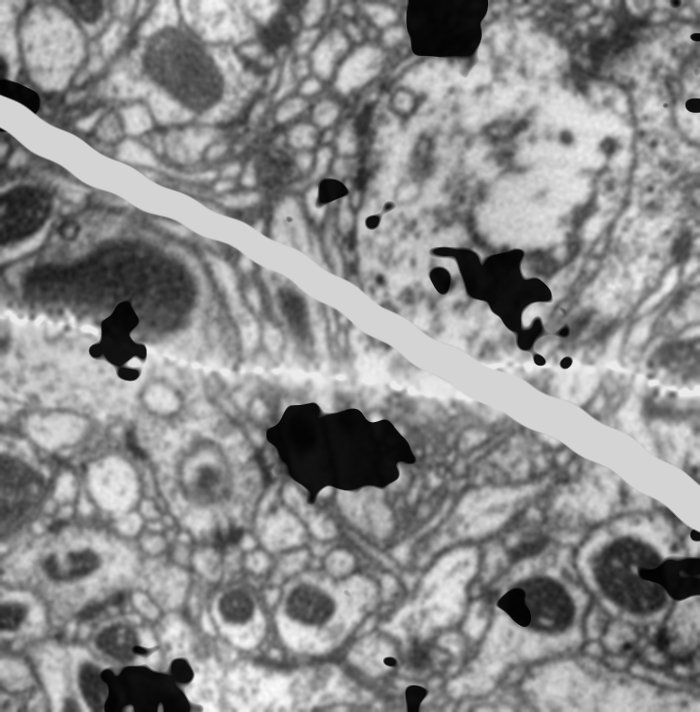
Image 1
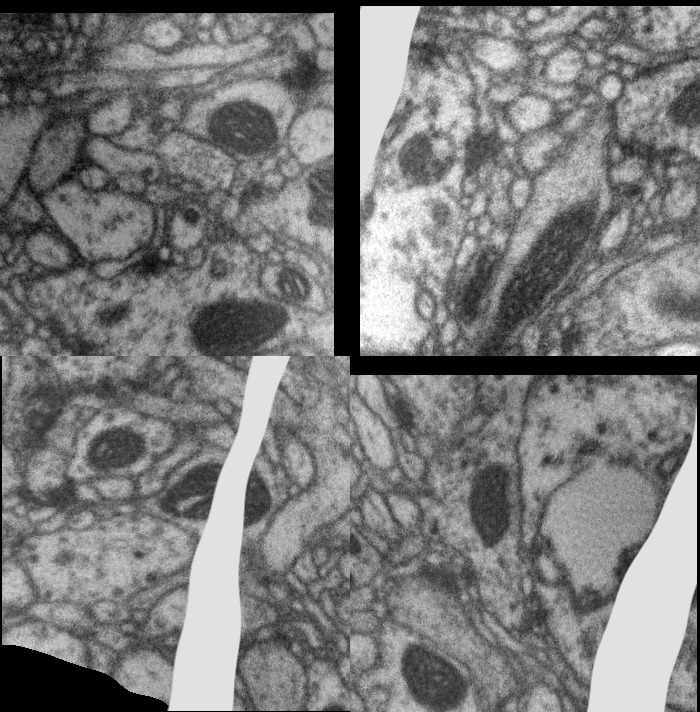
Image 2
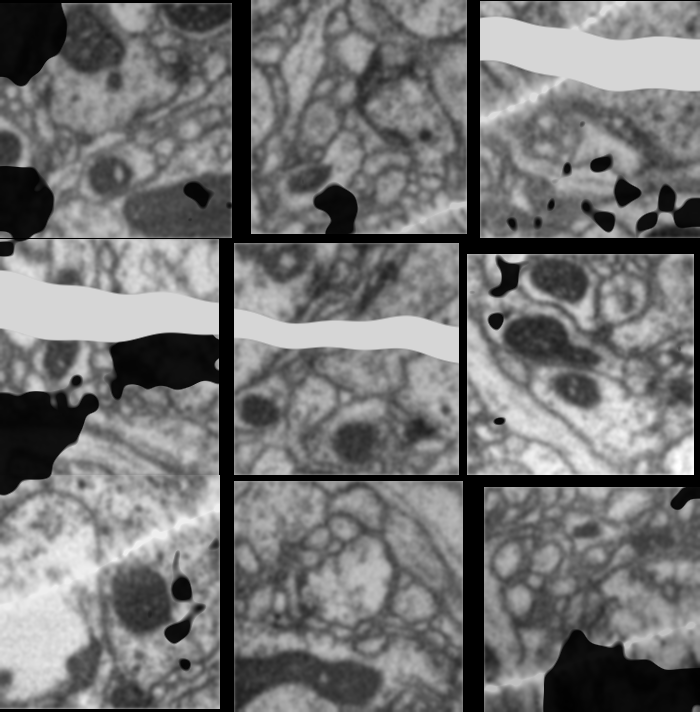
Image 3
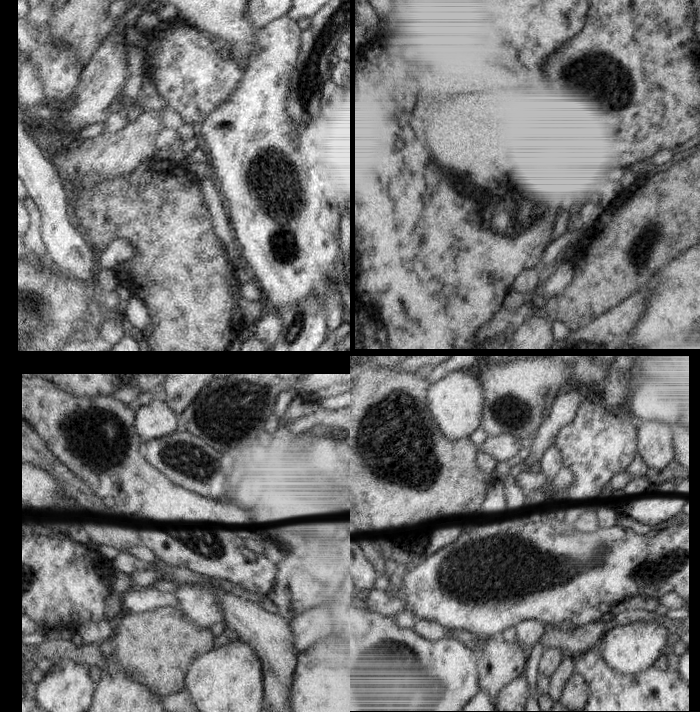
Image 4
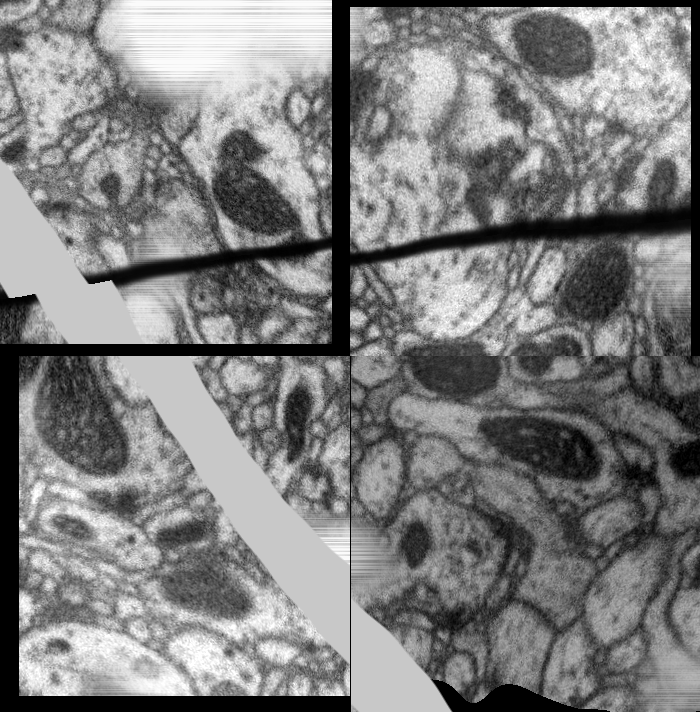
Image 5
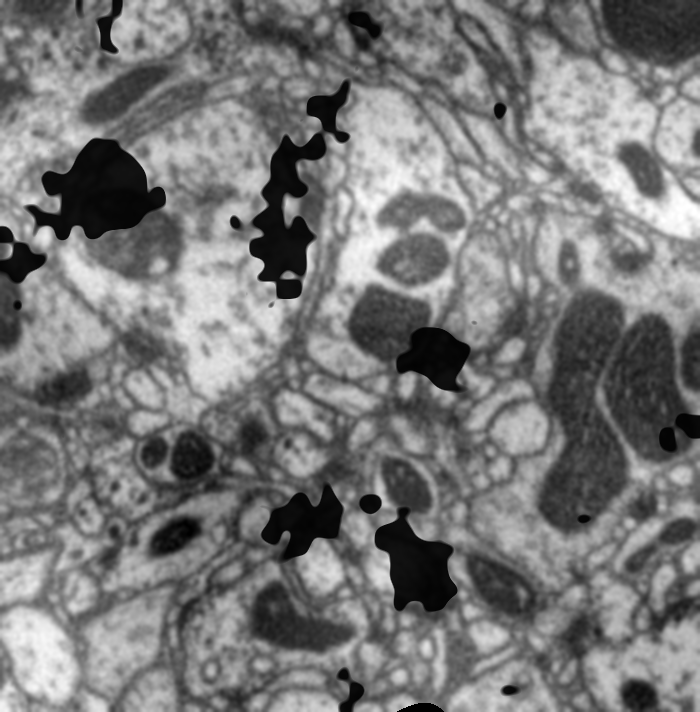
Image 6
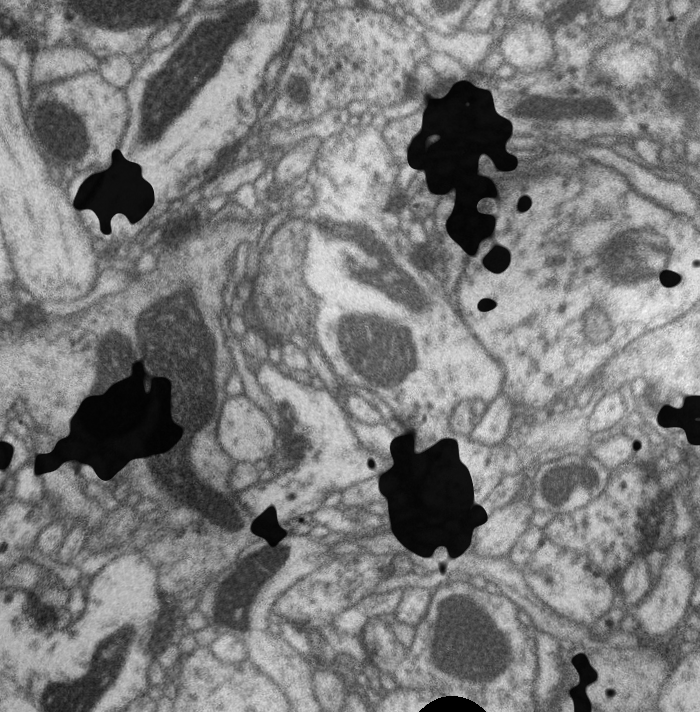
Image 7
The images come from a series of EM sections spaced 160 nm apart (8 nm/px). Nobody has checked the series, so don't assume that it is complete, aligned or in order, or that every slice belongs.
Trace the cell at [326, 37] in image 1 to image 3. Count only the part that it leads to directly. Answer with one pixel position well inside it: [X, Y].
[508, 561]

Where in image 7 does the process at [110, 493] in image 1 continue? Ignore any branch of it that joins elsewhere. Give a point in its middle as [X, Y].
[246, 434]

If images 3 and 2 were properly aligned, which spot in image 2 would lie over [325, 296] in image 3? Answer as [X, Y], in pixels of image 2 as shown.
[536, 640]

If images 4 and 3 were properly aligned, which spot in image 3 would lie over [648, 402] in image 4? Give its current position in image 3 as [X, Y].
[94, 467]

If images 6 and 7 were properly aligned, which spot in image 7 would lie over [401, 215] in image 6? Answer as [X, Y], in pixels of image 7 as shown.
[355, 226]

